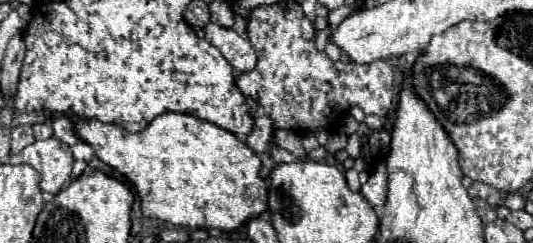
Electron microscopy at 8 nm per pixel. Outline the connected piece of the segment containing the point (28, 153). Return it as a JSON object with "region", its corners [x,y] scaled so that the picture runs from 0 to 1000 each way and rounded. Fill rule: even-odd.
{"region":[[[109,568],[68,576],[34,626],[34,658],[75,716],[75,782],[105,798],[128,741],[139,675],[131,601]]]}

